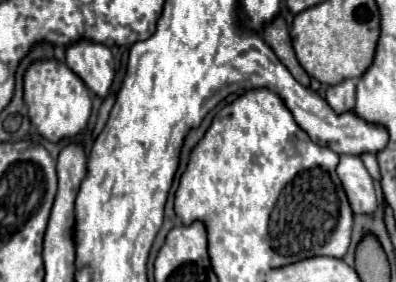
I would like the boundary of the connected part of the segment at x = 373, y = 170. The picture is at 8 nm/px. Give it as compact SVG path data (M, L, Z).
M364 153L364 155L360 155L360 159L364 161L368 173L370 173L376 181L380 181L380 169L378 169L378 161L376 161L376 157L370 155L370 153Z

